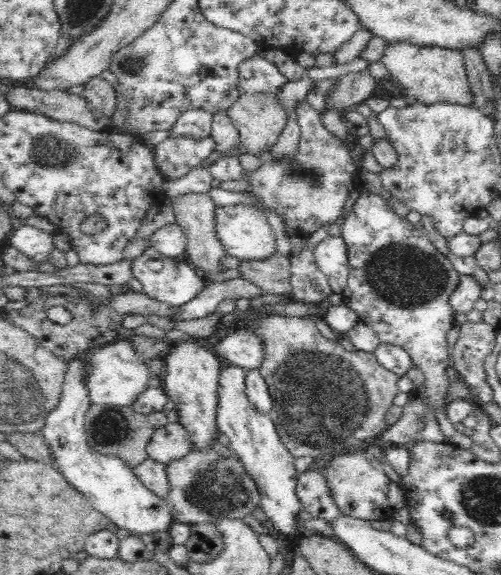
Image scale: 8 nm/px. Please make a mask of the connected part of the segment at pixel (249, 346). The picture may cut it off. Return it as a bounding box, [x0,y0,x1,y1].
[214,328,264,370]

